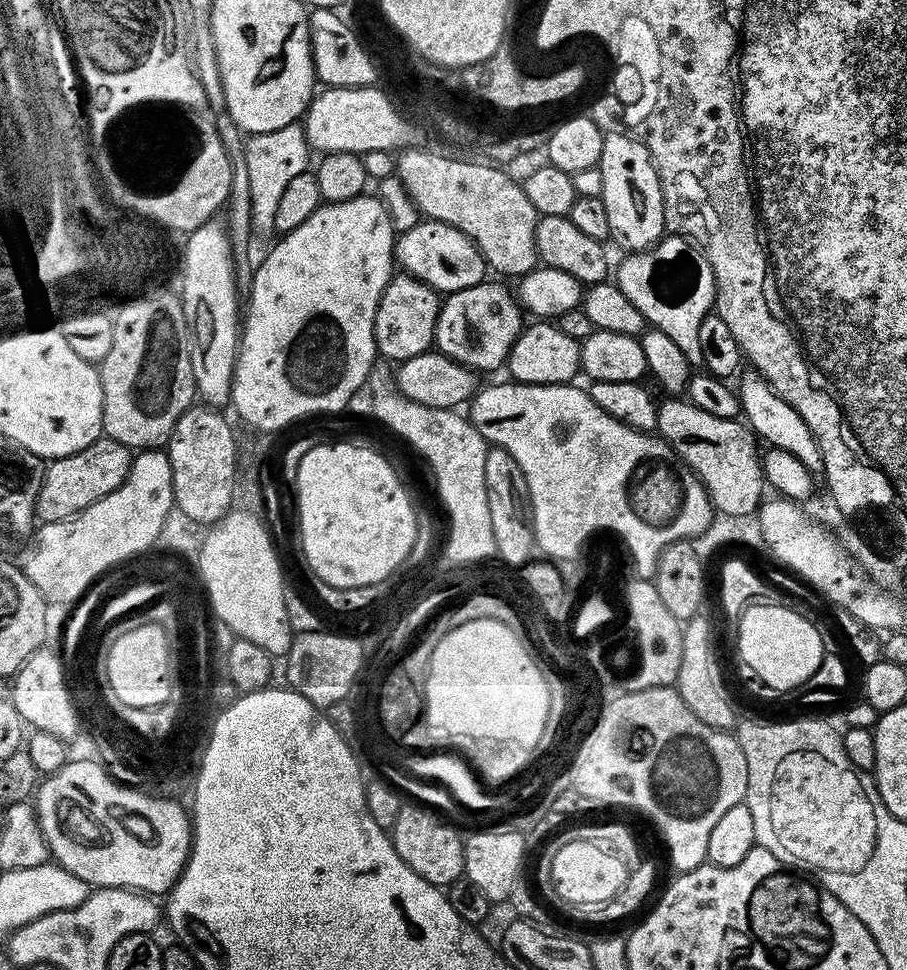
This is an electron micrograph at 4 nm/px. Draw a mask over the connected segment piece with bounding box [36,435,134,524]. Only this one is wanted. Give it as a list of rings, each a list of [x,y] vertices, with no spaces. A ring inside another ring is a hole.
[[[105,435],[90,442],[86,450],[78,450],[78,454],[55,457],[45,467],[40,481],[40,489],[36,495],[36,520],[50,524],[70,519],[91,503],[98,502],[100,498],[118,490],[131,470],[133,457],[125,444],[114,442],[114,438]]]

